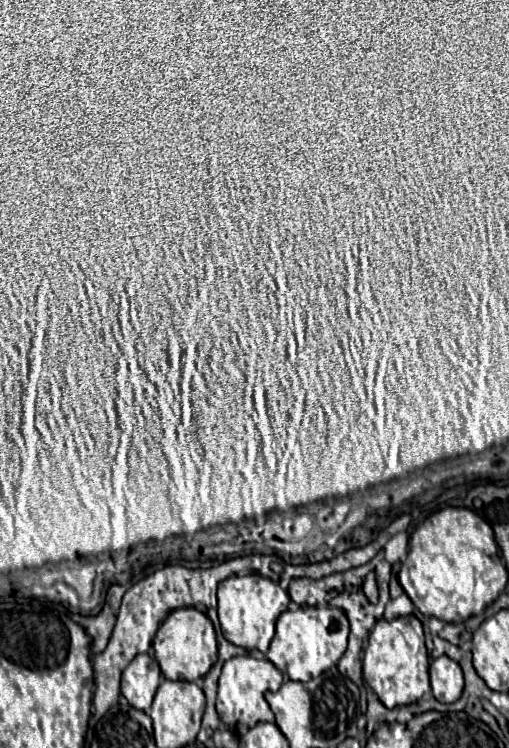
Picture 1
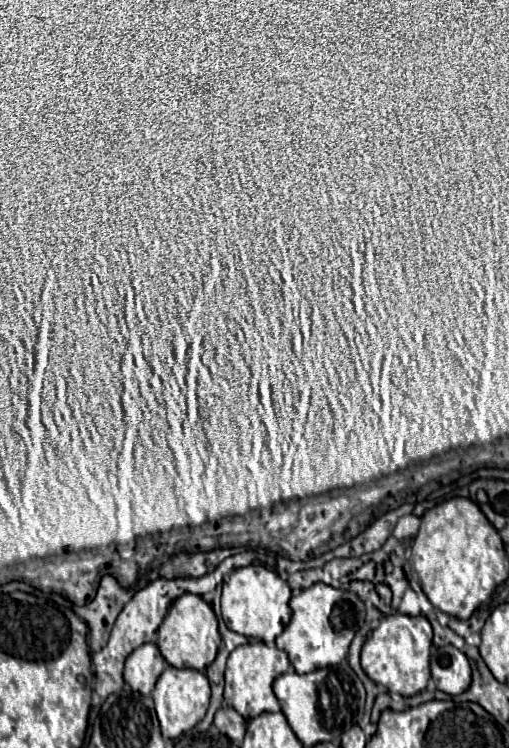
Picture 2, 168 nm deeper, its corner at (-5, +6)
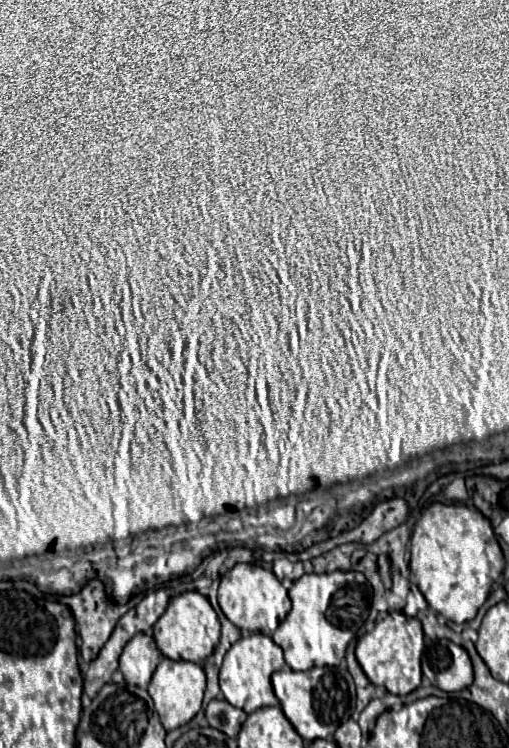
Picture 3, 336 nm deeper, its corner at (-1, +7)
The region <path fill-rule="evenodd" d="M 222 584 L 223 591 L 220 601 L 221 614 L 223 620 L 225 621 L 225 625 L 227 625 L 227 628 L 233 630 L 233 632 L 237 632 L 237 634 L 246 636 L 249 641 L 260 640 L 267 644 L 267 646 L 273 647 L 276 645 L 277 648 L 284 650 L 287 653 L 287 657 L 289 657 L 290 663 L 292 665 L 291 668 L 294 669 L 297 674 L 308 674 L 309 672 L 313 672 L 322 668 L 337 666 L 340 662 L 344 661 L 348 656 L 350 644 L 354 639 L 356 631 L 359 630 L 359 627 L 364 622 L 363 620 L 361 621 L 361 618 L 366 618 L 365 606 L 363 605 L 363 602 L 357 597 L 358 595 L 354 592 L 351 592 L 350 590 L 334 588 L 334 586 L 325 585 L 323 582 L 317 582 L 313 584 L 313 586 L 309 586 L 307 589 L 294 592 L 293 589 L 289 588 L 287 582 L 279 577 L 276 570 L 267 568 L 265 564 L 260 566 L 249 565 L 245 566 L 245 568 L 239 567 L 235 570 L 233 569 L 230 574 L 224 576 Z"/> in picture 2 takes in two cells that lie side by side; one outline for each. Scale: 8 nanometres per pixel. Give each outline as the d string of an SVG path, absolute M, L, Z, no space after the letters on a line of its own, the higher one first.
M265 564L236 568L224 576L222 582L221 614L227 628L246 636L249 641L260 640L267 646L276 645L276 639L282 634L291 620L292 608L289 601L294 590L289 588L276 570Z
M317 582L307 589L293 592L289 605L291 620L276 639L276 647L284 650L297 674L337 666L348 656L351 641L366 618L366 610L358 595L350 590Z

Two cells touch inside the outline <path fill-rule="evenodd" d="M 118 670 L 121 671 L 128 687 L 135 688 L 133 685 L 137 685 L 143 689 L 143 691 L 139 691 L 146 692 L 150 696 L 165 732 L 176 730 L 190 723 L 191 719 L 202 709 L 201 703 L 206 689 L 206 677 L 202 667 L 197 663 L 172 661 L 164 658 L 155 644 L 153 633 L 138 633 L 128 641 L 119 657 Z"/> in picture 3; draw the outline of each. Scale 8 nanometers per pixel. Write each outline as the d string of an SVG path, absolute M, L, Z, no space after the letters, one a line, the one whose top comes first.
M138 633L125 645L118 662L118 670L121 671L128 687L141 687L141 692L148 690L155 668L162 661L154 641L153 633Z
M162 658L155 668L146 694L153 700L154 708L165 732L185 726L199 713L206 689L205 681L205 672L200 664Z

